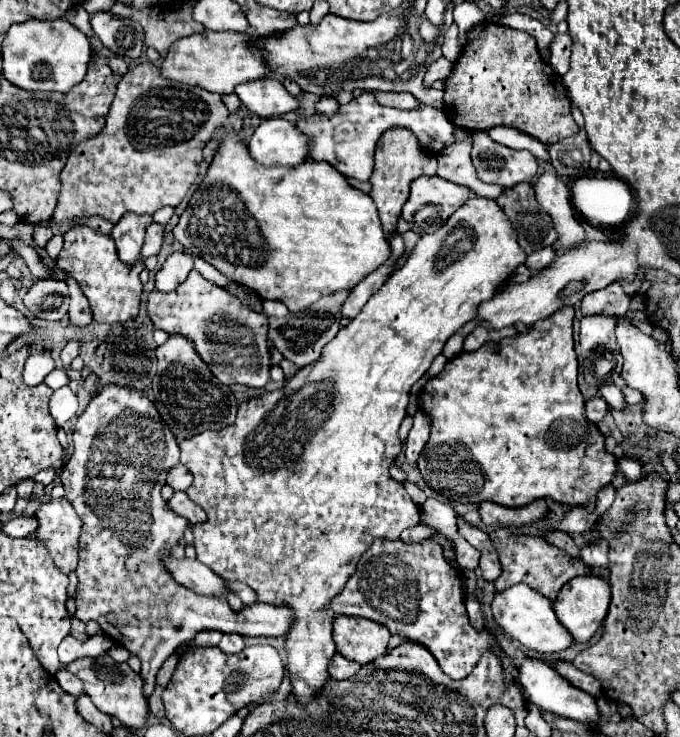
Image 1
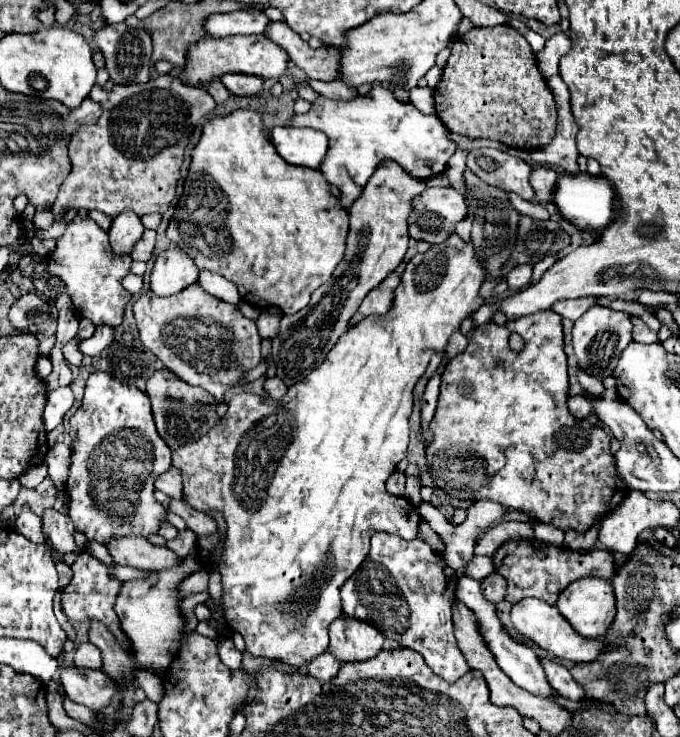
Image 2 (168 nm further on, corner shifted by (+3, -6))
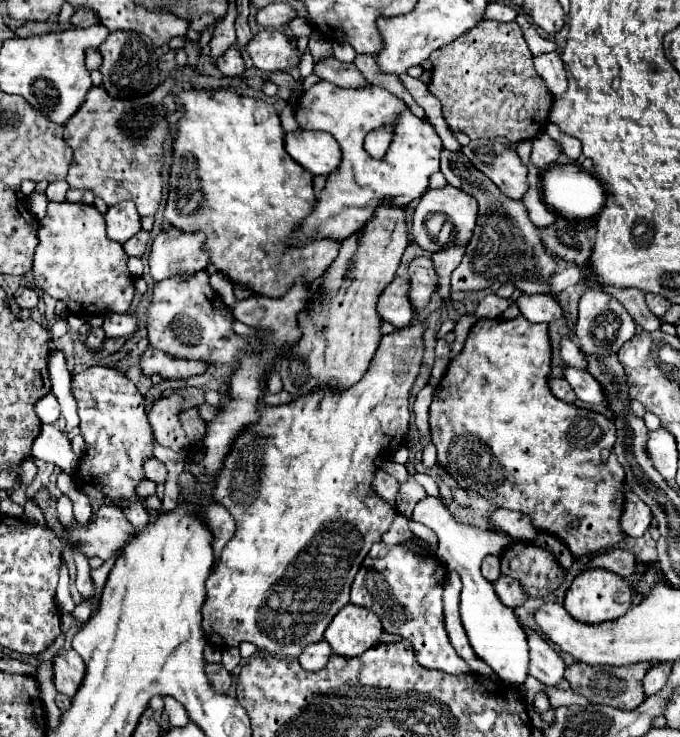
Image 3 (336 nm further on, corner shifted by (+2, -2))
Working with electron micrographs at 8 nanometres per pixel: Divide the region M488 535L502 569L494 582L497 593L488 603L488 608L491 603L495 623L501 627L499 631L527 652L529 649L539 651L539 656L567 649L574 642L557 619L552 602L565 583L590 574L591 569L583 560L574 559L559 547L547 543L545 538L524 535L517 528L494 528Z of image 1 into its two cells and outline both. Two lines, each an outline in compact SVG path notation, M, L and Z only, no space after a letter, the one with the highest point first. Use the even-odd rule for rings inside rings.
M494 528L488 535L497 550L502 569L501 575L498 575L494 582L497 592L512 587L516 583L525 583L553 602L565 583L576 577L590 574L591 569L583 560L574 559L559 547L547 543L545 538L524 535L521 531L517 531L517 528Z
M516 583L512 587L499 591L488 603L499 625L499 631L504 632L514 643L530 652L539 651L537 655L559 653L572 645L573 639L565 626L561 625L553 610L552 602L541 593L534 591L525 583Z

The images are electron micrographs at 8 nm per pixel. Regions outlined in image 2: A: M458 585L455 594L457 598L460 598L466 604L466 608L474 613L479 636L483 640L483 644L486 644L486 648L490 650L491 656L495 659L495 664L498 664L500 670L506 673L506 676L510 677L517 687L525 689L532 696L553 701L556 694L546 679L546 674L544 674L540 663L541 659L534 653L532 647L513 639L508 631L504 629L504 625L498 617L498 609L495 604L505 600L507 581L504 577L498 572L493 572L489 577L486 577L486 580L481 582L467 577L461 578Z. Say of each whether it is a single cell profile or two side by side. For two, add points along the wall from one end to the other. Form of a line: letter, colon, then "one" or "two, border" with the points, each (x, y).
A: two, border (481, 582), (481, 593), (488, 600), (495, 603)

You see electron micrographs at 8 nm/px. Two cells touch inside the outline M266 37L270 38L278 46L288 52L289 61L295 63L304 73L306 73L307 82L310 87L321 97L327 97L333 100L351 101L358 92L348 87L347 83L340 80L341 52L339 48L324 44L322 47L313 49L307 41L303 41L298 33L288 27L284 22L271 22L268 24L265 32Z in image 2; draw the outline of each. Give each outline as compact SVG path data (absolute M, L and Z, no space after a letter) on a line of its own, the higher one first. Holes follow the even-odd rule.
M271 22L265 32L278 46L288 52L289 61L295 63L304 73L307 81L330 82L340 80L341 52L339 48L324 44L313 49L298 33L284 22Z
M309 80L307 82L318 95L327 97L328 99L351 101L351 99L354 99L358 94L358 92L352 89L352 86L348 87L349 85L343 83L341 80L330 82Z

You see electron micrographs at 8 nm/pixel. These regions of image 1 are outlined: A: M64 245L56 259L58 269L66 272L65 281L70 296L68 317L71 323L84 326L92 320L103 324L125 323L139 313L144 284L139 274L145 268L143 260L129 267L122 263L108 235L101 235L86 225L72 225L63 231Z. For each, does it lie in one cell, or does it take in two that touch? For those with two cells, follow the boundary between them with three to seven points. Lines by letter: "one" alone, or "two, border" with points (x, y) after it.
A: two, border (66, 274), (80, 286), (89, 303), (93, 319)

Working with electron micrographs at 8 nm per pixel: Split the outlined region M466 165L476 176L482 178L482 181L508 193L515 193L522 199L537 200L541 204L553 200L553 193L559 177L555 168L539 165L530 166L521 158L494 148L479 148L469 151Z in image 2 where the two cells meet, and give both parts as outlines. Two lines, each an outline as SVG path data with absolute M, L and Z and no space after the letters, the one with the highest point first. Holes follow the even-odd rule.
M479 148L469 151L466 165L482 181L508 193L515 193L522 199L535 200L529 182L533 166L521 158L499 149Z
M533 166L529 175L529 182L537 202L545 204L553 200L558 177L559 173L555 168L550 168L550 166Z

